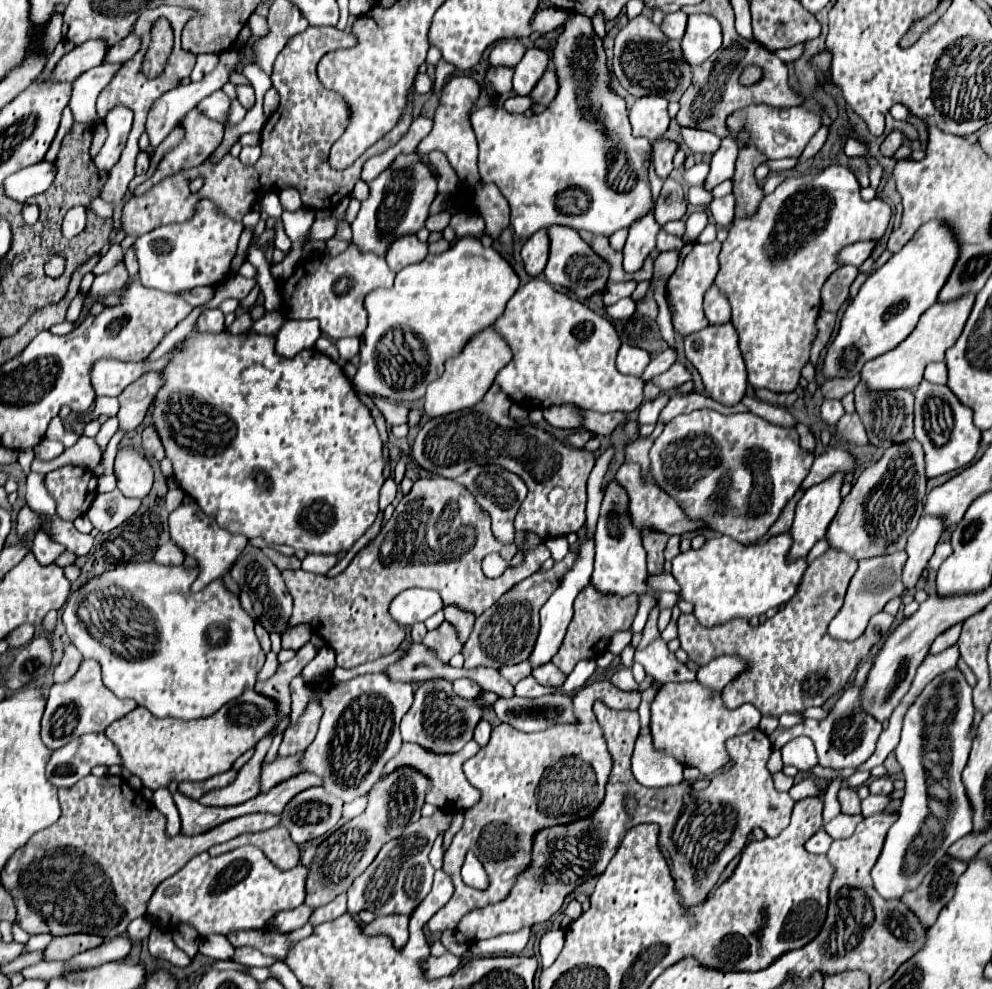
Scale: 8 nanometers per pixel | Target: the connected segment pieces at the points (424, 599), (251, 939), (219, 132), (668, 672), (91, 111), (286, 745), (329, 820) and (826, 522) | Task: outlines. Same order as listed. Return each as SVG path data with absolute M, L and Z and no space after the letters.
M426 588L404 590L390 604L392 618L404 628L410 628L416 622L424 622L438 610L442 610L440 594L436 594L436 590L426 590Z
M304 924L302 928L290 932L290 934L280 934L280 932L274 932L274 930L264 930L264 932L232 932L232 934L226 934L228 942L234 944L234 948L240 948L240 946L252 946L252 948L258 948L260 952L264 954L270 954L270 956L276 956L278 960L284 960L290 946L300 940L300 938L306 938L310 936L312 930L310 930L310 924Z
M196 108L188 112L186 118L182 118L180 128L184 130L184 138L182 138L182 142L180 142L178 146L174 146L172 150L168 150L168 152L162 156L162 160L158 162L154 174L152 174L144 184L140 184L140 186L136 188L134 194L142 194L142 192L146 192L148 188L152 188L154 184L158 184L160 180L164 180L164 178L168 178L168 176L172 176L172 174L176 174L176 172L180 172L180 170L184 170L184 168L200 166L200 164L202 164L204 160L208 160L210 154L220 146L225 130L224 125L204 116L204 114L202 114L200 110L196 110Z
M656 638L656 642L650 642L650 646L644 650L636 650L634 662L640 662L646 674L652 676L658 684L684 682L684 680L696 678L696 672L688 670L686 664L678 662L662 638Z
M102 64L102 66L96 66L96 70L88 70L80 78L74 80L74 90L72 90L72 98L68 106L76 122L98 124L96 98L108 86L108 82L112 82L120 66L122 64Z
M312 698L308 710L304 710L304 714L292 726L286 728L284 740L278 748L278 756L292 756L304 752L312 744L312 738L316 738L322 712L324 710L320 706L320 698Z
M308 788L304 792L300 792L298 796L294 796L284 812L282 812L282 826L288 828L292 840L296 844L304 844L308 840L314 840L314 838L320 838L324 836L326 832L334 830L338 820L342 818L342 806L344 802L340 802L340 798L336 798L334 794L328 794L324 788Z
M836 472L836 474L832 474L830 478L826 478L824 482L812 486L810 490L806 490L804 496L798 500L796 518L794 518L794 524L792 524L792 528L790 528L790 534L792 534L792 538L794 538L794 544L792 544L792 548L790 548L788 558L796 560L796 558L806 556L806 554L812 550L812 546L814 546L818 540L824 538L824 534L826 534L826 530L828 530L828 526L830 526L832 518L836 516L836 512L838 512L838 508L840 508L840 502L842 502L842 496L840 496L842 482L844 482L844 474Z

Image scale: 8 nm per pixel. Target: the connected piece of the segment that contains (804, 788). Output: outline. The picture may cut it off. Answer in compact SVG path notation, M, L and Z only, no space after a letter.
M804 778L804 780L796 782L788 794L790 794L790 798L792 798L792 800L808 798L810 794L814 794L816 798L820 798L820 800L824 802L824 794L822 794L822 790L820 790L820 786L816 784L816 780L814 780L814 778Z

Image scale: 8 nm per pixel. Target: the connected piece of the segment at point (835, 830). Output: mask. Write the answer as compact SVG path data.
M838 814L836 818L832 818L828 824L824 824L822 828L826 830L828 836L836 838L846 838L854 832L856 824L862 820L862 816L846 816L846 814Z

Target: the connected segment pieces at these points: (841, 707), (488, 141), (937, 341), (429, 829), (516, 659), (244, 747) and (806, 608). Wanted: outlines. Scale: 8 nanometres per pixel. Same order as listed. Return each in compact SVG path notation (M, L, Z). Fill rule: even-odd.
M850 684L840 700L832 706L830 714L822 720L804 720L792 728L782 728L778 726L772 734L769 735L773 748L780 749L784 744L798 736L808 736L814 743L819 764L823 767L833 768L834 770L844 770L844 768L858 768L864 764L876 750L878 736L882 732L880 722L872 718L872 714L864 714L860 706L856 706L856 698L860 698L860 690L864 684ZM834 742L834 745L833 745Z
M568 14L568 22L556 42L552 60L556 64L560 90L546 112L528 118L524 114L510 114L502 106L494 106L494 104L472 112L472 130L476 132L478 148L480 148L480 156L478 156L480 176L486 184L488 182L496 184L502 196L508 200L510 224L518 238L530 238L540 228L554 224L612 236L622 228L630 228L632 222L638 222L654 206L650 180L648 180L650 142L646 138L632 136L626 102L610 90L610 72L606 66L606 54L602 42L594 36L592 24L586 16L582 18L580 14ZM586 44L592 44L592 52L594 52L592 68L588 72L588 82L584 80L584 74L576 76L576 70L572 68L572 56L576 46L584 48ZM616 150L624 150L626 166L630 168L630 178L624 184L626 190L612 186L612 182L608 180L610 164L614 162Z
M966 294L962 298L956 298L952 302L936 302L928 312L920 316L920 322L916 330L894 350L890 350L884 356L878 356L870 360L862 368L862 380L872 390L898 390L898 388L916 388L922 382L924 368L930 362L940 362L944 358L944 352L956 342L956 338L962 334L962 328L968 320L968 314L974 306L974 294Z
M438 810L434 816L420 818L418 822L406 826L402 836L384 844L376 860L348 888L348 914L356 916L362 910L374 912L376 916L412 914L414 908L428 896L432 888L434 868L428 860L428 852L434 840L438 838L438 834L450 828L450 822L452 822L452 814Z
M576 552L566 554L564 560L556 562L552 570L536 572L534 576L516 584L492 608L488 608L482 616L478 616L474 630L462 648L464 666L466 668L490 666L490 668L500 670L502 666L512 666L512 664L520 664L528 660L528 656L532 654L532 646L536 644L536 634L540 630L538 612L548 600L548 596L554 592L556 584L560 584L562 574L566 574L572 568L574 560L576 560Z
M244 690L244 694L228 704L224 704L214 716L200 720L160 720L142 706L126 714L124 718L112 722L106 728L106 736L118 746L124 766L136 774L142 784L150 790L166 788L174 778L182 780L208 780L210 776L222 774L256 742L276 726L278 714L274 702L254 690Z
M828 549L808 565L800 590L794 594L794 598L786 602L786 606L778 610L774 618L768 618L758 626L750 626L750 622L744 622L742 618L736 622L726 622L724 626L706 628L696 622L694 614L680 614L678 626L682 650L700 666L716 656L726 654L738 654L746 658L748 666L752 668L722 690L722 698L728 708L752 704L762 714L780 716L784 712L798 714L804 708L822 706L828 698L846 688L858 662L868 656L872 646L886 632L890 632L894 622L894 616L880 612L872 616L866 632L854 642L834 640L828 636L828 624L844 604L846 588L856 568L858 562L854 558L848 558L848 554L840 550Z

